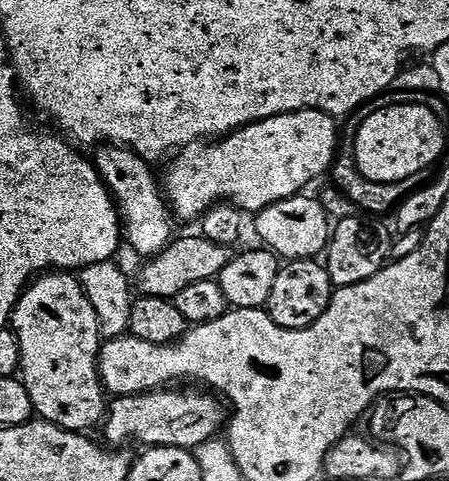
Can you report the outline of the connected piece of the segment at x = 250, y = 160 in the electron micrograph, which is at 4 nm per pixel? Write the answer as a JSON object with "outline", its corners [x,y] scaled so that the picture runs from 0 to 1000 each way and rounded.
{"outline":[[[675,227],[673,231],[655,231],[653,235],[630,235],[628,239],[610,239],[601,247],[584,247],[563,260],[550,260],[537,268],[526,268],[519,277],[508,279],[506,285],[492,285],[474,291],[470,297],[457,299],[452,306],[439,308],[430,314],[410,314],[390,328],[392,337],[374,351],[374,370],[361,376],[361,393],[370,403],[372,422],[381,432],[381,441],[394,453],[401,451],[410,459],[428,459],[452,453],[454,445],[465,435],[492,424],[506,422],[528,435],[541,435],[546,445],[568,447],[586,439],[592,430],[601,430],[621,418],[635,418],[648,410],[675,403],[677,393],[686,385],[686,376],[704,376],[719,360],[728,362],[742,345],[753,320],[753,291],[748,293],[748,260],[753,260],[751,245],[739,243],[733,235],[719,235],[706,227]]]}

